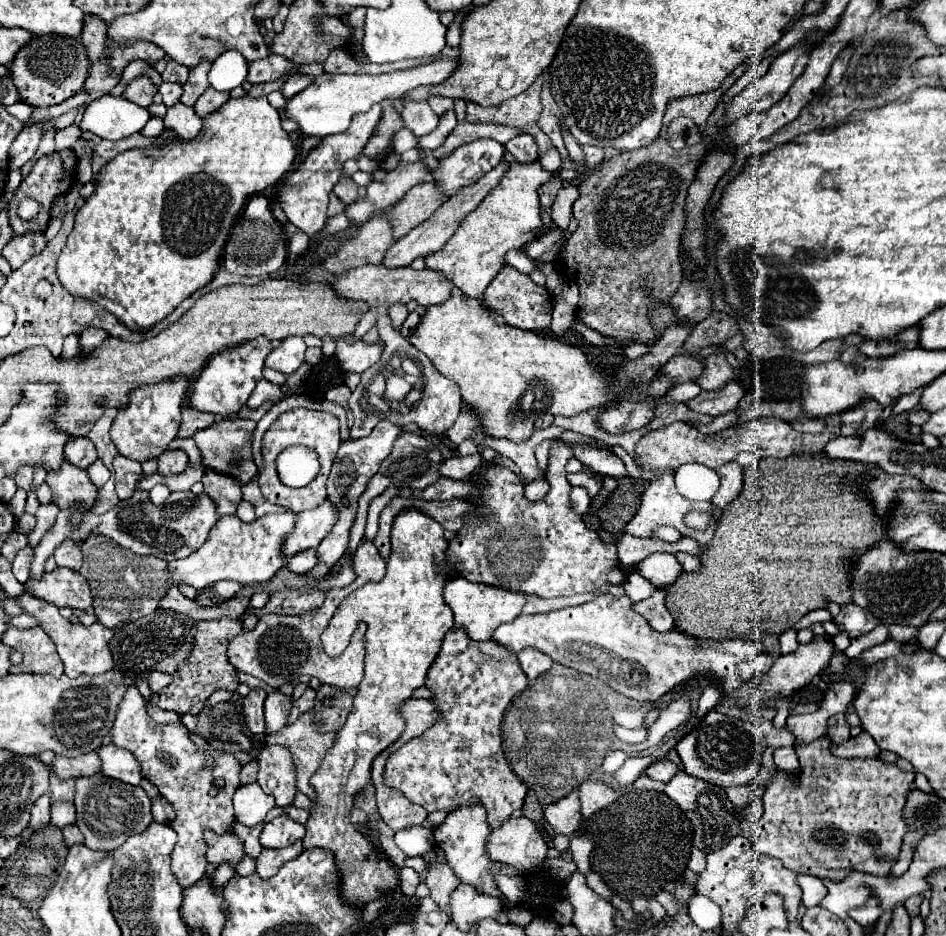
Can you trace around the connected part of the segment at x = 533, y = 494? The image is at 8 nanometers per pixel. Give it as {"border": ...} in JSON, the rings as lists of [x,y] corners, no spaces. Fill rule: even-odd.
{"border":[[[533,480],[525,486],[525,496],[529,500],[541,500],[549,490],[549,484],[545,480]]]}

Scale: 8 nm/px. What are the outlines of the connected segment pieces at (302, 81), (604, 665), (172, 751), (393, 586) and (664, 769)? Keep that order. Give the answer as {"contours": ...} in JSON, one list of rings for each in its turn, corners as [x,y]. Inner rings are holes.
{"contours":[[[[291,74],[289,80],[283,84],[281,88],[281,94],[285,96],[285,100],[289,100],[289,96],[295,96],[297,92],[305,90],[309,84],[313,82],[313,76],[305,76],[305,74]]],[[[599,594],[595,600],[573,606],[573,608],[563,608],[547,614],[531,614],[531,616],[517,616],[509,624],[501,624],[493,632],[493,640],[501,646],[505,646],[511,654],[519,654],[523,648],[537,648],[551,656],[553,662],[559,662],[567,668],[573,668],[583,674],[591,674],[607,682],[613,690],[625,694],[627,698],[633,700],[657,700],[663,694],[667,694],[671,688],[677,684],[697,676],[697,674],[707,674],[711,680],[719,682],[725,694],[735,692],[745,680],[753,680],[759,674],[763,674],[771,666],[771,658],[767,658],[765,652],[755,648],[755,642],[749,640],[727,640],[727,642],[715,642],[715,640],[697,640],[691,638],[683,632],[669,630],[663,634],[657,634],[653,628],[649,628],[647,620],[631,610],[631,600],[627,596],[613,598],[611,594]]],[[[129,686],[125,698],[121,700],[117,720],[111,728],[111,736],[113,744],[127,748],[137,758],[137,762],[141,764],[141,772],[145,772],[145,778],[153,782],[161,796],[173,806],[175,818],[169,822],[169,826],[177,832],[177,844],[171,854],[171,870],[183,888],[191,886],[205,874],[207,864],[205,860],[207,844],[203,840],[205,828],[211,828],[217,834],[233,830],[235,816],[231,798],[235,790],[241,786],[239,760],[231,752],[199,748],[191,740],[191,732],[185,728],[185,724],[155,722],[147,714],[145,700],[135,686]],[[215,780],[225,780],[225,790],[221,790],[217,796],[209,796],[209,788],[215,784]]],[[[405,510],[395,518],[393,532],[391,532],[391,558],[387,562],[387,574],[381,582],[365,584],[355,594],[349,594],[341,604],[341,614],[335,614],[327,626],[327,630],[321,634],[323,648],[329,656],[339,656],[343,648],[349,644],[349,636],[357,628],[359,622],[365,622],[367,628],[367,654],[365,654],[365,676],[359,684],[359,692],[353,698],[353,708],[347,716],[345,726],[335,738],[335,744],[329,748],[327,756],[323,758],[319,770],[311,778],[311,788],[315,790],[315,800],[309,810],[309,820],[305,822],[305,838],[303,848],[325,848],[331,850],[337,860],[337,872],[341,882],[341,896],[345,896],[345,904],[359,904],[361,910],[369,902],[375,902],[383,898],[385,894],[397,890],[399,886],[399,872],[391,864],[387,856],[383,856],[363,832],[351,824],[349,816],[355,804],[357,794],[361,794],[371,784],[371,764],[375,756],[379,756],[385,748],[389,748],[405,730],[405,720],[399,714],[399,708],[403,702],[413,698],[413,692],[421,686],[425,686],[427,670],[437,658],[445,634],[453,626],[453,612],[443,602],[443,586],[447,582],[445,576],[437,574],[439,564],[445,564],[445,550],[447,540],[443,536],[443,526],[429,516],[421,514],[419,510]]],[[[659,760],[655,764],[651,764],[647,770],[645,770],[645,776],[649,776],[651,780],[659,780],[659,782],[669,782],[677,772],[677,766],[669,760]]]]}

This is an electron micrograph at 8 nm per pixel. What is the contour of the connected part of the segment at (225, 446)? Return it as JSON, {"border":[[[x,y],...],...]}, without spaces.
{"border":[[[227,418],[213,422],[209,428],[203,428],[193,436],[199,452],[201,452],[201,464],[203,468],[209,468],[219,474],[237,476],[241,484],[249,484],[257,476],[257,466],[251,452],[251,440],[255,432],[255,422],[247,418]]]}

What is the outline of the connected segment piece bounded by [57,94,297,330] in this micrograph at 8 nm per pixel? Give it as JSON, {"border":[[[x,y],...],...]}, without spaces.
{"border":[[[247,94],[241,96],[241,98],[229,98],[225,106],[221,106],[217,112],[209,114],[203,120],[201,132],[193,140],[169,142],[165,146],[133,148],[133,150],[125,150],[125,152],[117,154],[113,160],[109,160],[99,170],[93,194],[85,200],[83,208],[79,208],[79,212],[75,214],[75,228],[69,234],[67,244],[65,244],[65,248],[63,248],[63,252],[61,252],[59,260],[57,260],[57,276],[59,276],[61,284],[75,296],[83,296],[83,298],[89,298],[93,302],[103,304],[129,330],[149,330],[151,326],[161,322],[165,316],[169,316],[185,298],[189,298],[193,292],[201,290],[203,286],[207,286],[213,280],[215,272],[219,270],[219,260],[221,260],[221,254],[223,254],[223,246],[229,240],[229,232],[231,232],[233,224],[237,222],[237,218],[245,210],[247,200],[251,196],[261,194],[267,186],[279,184],[291,172],[293,162],[295,162],[295,154],[297,154],[297,150],[295,150],[295,144],[293,144],[291,136],[281,128],[279,112],[267,102],[265,96],[249,98]]]}

